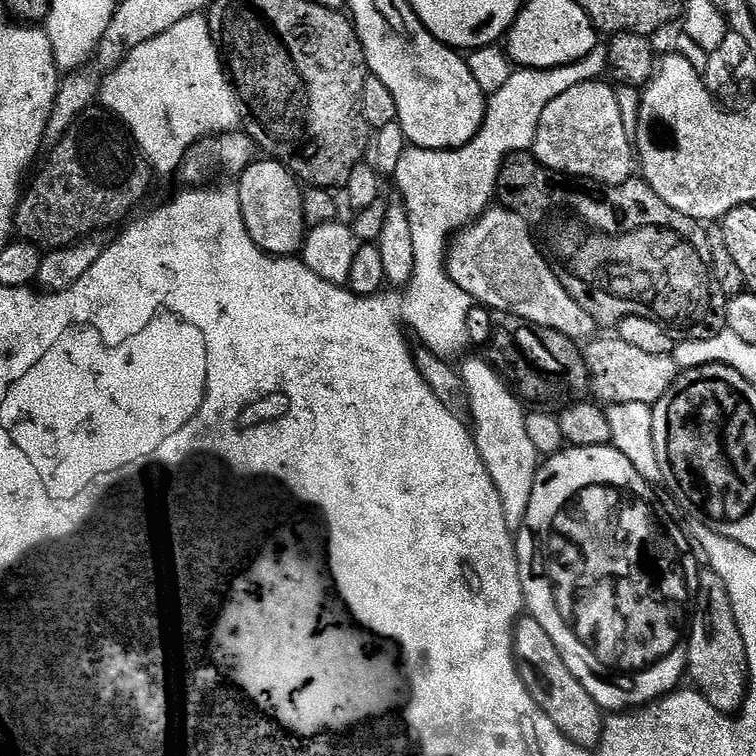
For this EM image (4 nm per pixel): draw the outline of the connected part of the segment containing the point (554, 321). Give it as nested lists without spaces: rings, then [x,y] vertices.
[[[489,207],[480,219],[473,220],[459,233],[450,260],[450,272],[456,283],[462,285],[475,301],[500,308],[496,310],[507,310],[521,320],[553,328],[564,336],[591,337],[595,333],[592,331],[598,328],[596,319],[564,287],[557,269],[548,265],[549,257],[534,235],[533,225],[513,208],[496,207]]]

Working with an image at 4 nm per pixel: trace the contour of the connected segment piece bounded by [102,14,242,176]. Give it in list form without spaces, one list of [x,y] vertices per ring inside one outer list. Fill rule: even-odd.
[[[207,15],[182,18],[178,26],[166,30],[158,38],[133,48],[123,62],[107,73],[102,80],[102,104],[111,115],[121,121],[132,134],[137,148],[144,153],[149,165],[157,173],[168,176],[177,171],[178,162],[205,138],[231,132],[242,120],[242,108],[230,83],[226,65],[217,48]]]

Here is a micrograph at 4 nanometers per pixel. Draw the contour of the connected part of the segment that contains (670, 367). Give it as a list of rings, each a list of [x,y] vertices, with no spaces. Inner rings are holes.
[[[616,334],[604,336],[601,340],[596,339],[587,341],[588,349],[585,347],[582,355],[590,373],[590,389],[592,388],[593,394],[597,396],[595,399],[601,405],[647,404],[652,406],[655,405],[655,400],[662,399],[664,395],[667,397],[673,391],[672,383],[680,372],[675,355],[646,354],[646,350],[638,350],[638,346],[630,346],[630,342],[621,340]]]

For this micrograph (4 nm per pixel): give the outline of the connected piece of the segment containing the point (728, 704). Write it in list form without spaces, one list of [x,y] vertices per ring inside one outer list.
[[[711,570],[700,573],[700,592],[694,601],[694,611],[690,616],[690,631],[688,641],[688,670],[687,679],[693,680],[695,691],[700,692],[715,708],[725,714],[739,713],[745,698],[748,697],[748,659],[746,646],[742,642],[742,634],[738,630],[738,622],[734,618],[734,610],[730,606],[730,594],[726,592],[726,582],[718,578]]]

